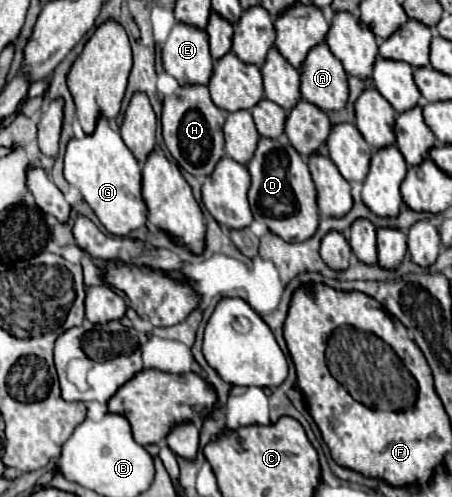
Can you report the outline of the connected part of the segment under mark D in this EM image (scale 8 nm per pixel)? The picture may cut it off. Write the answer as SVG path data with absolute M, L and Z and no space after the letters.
M261 138L253 160L247 164L247 170L251 174L249 204L253 218L269 226L271 232L285 242L309 240L319 226L317 188L311 180L307 162L297 154L297 150L293 150L289 142Z

